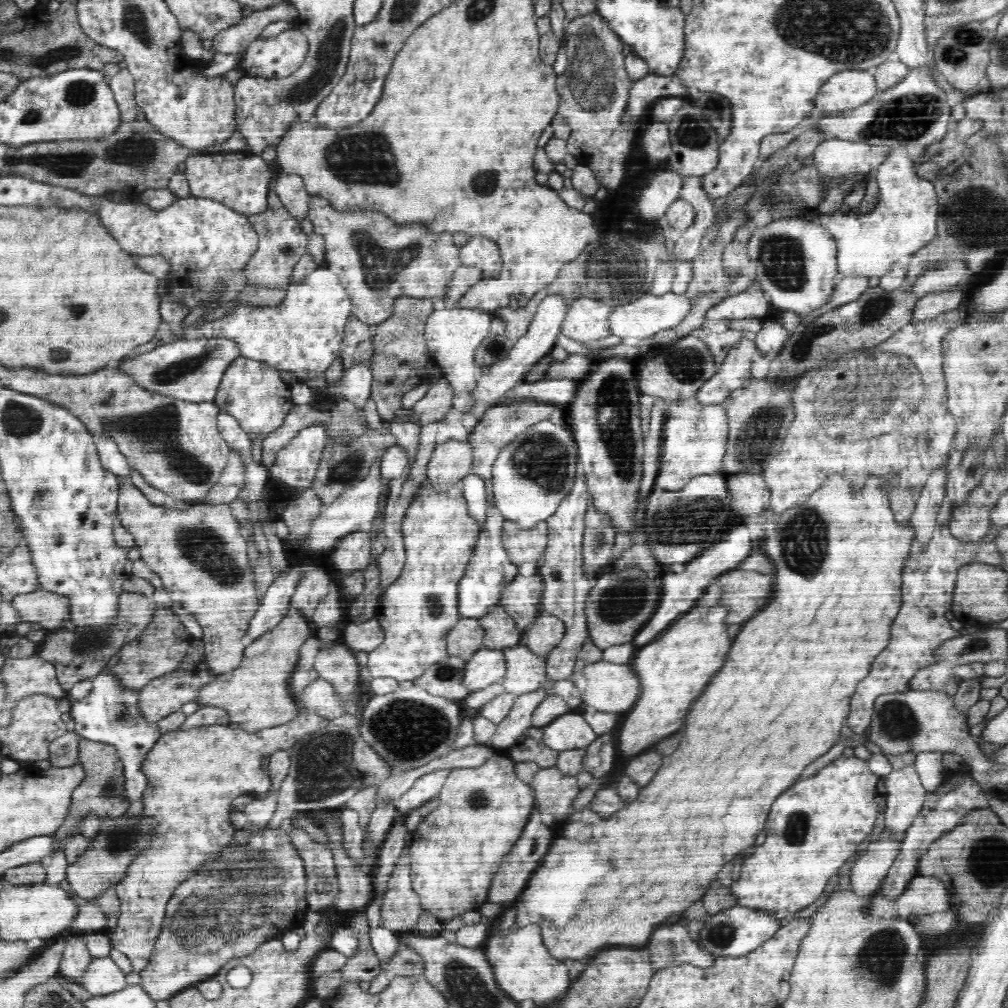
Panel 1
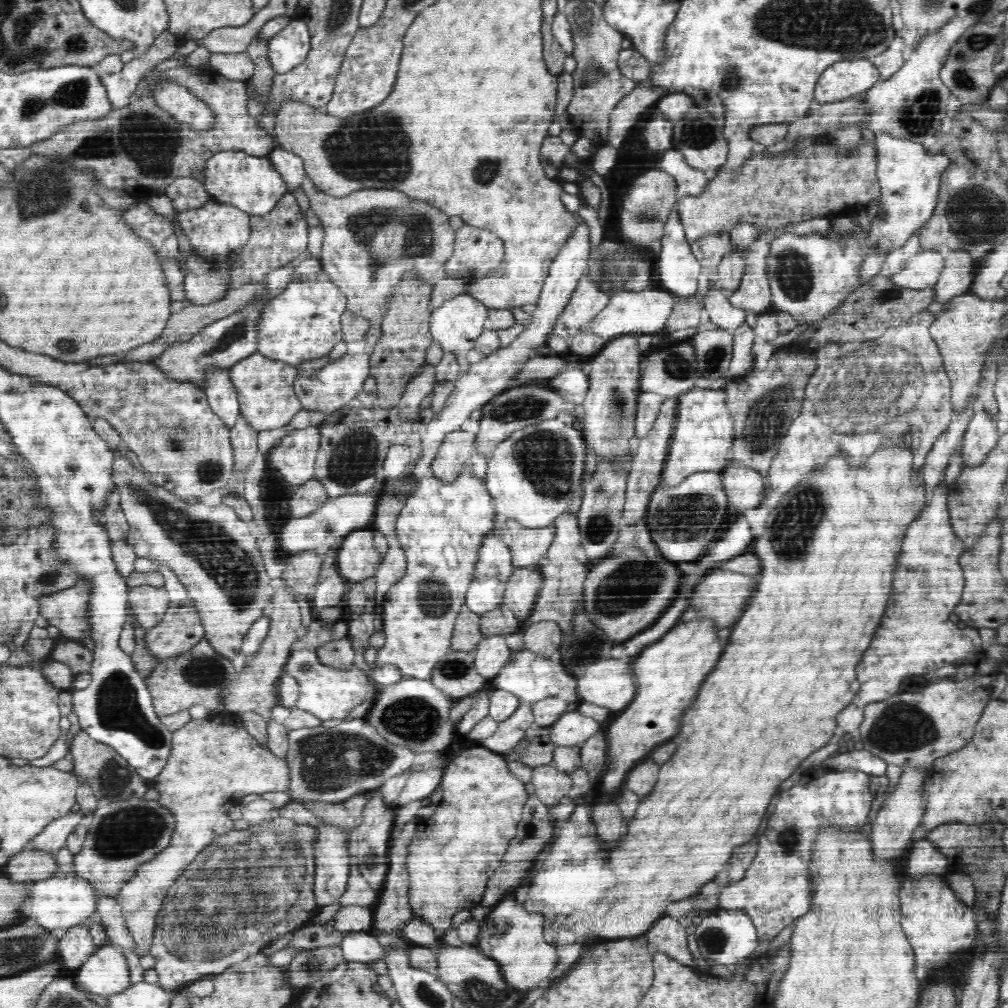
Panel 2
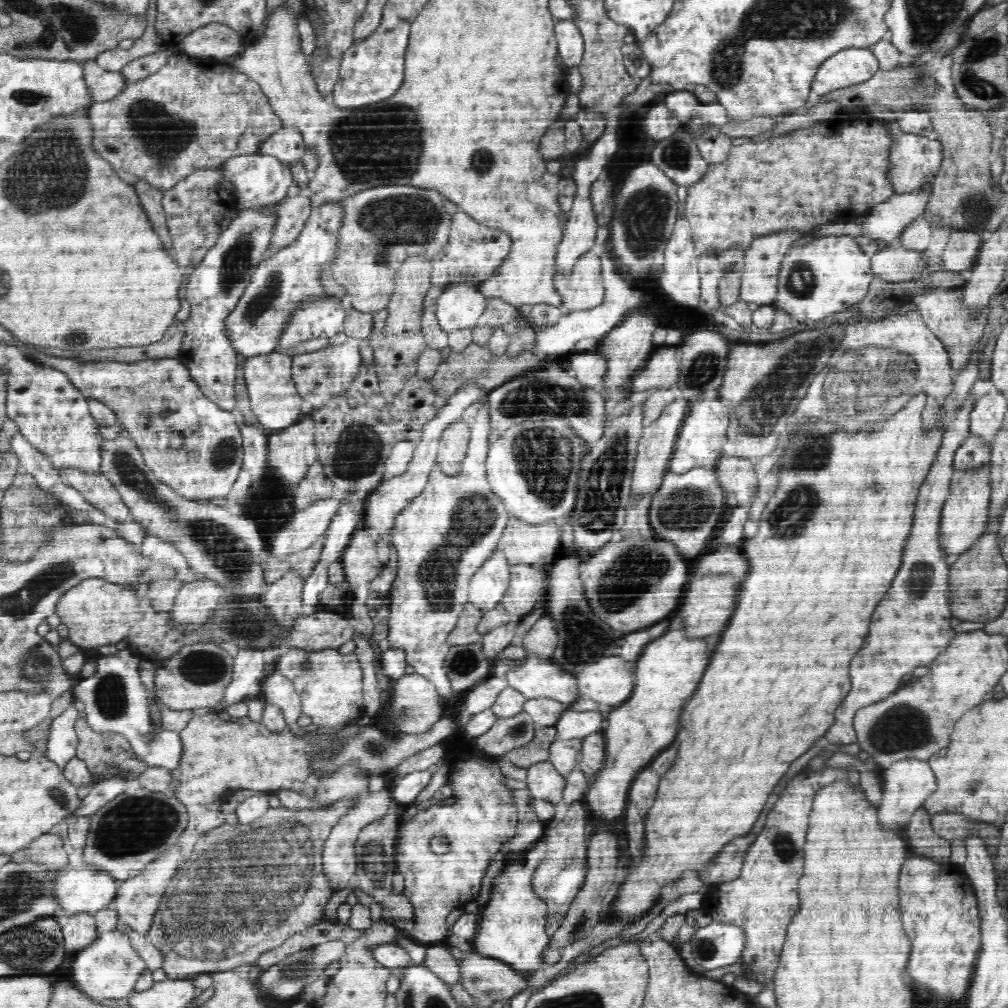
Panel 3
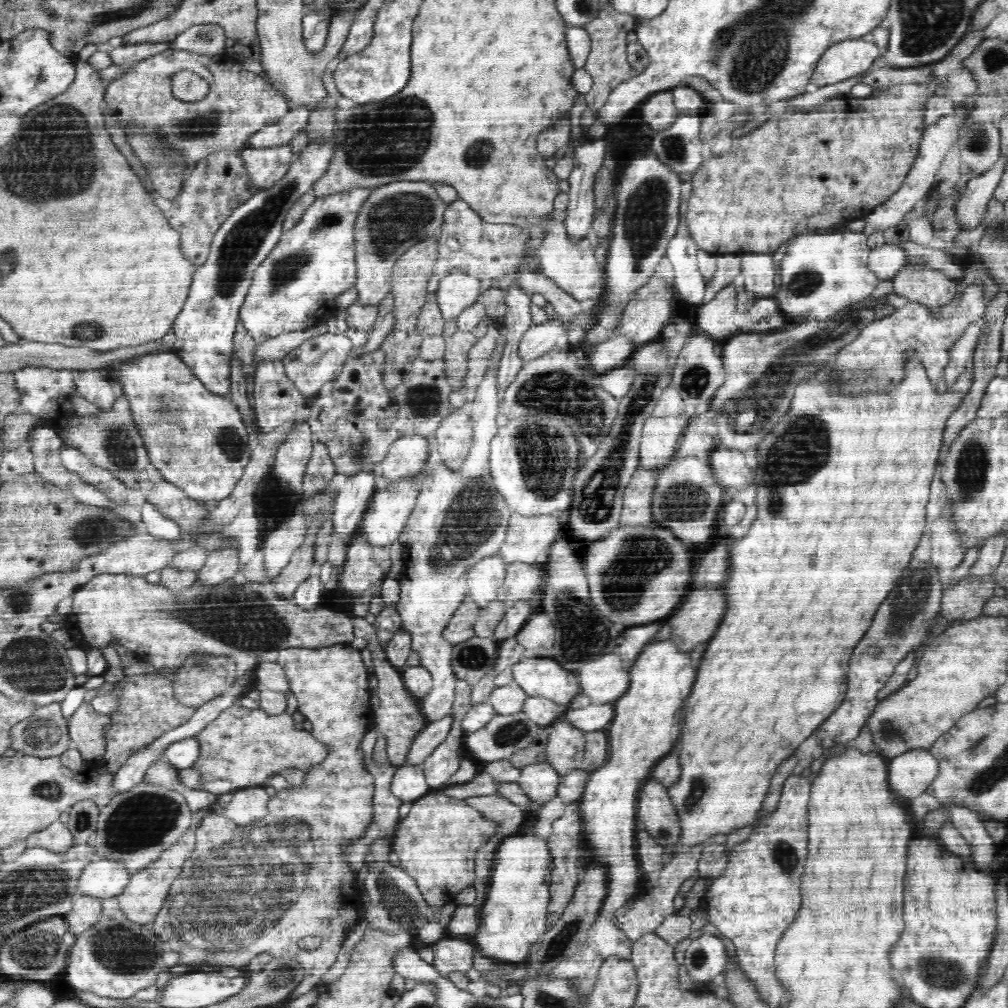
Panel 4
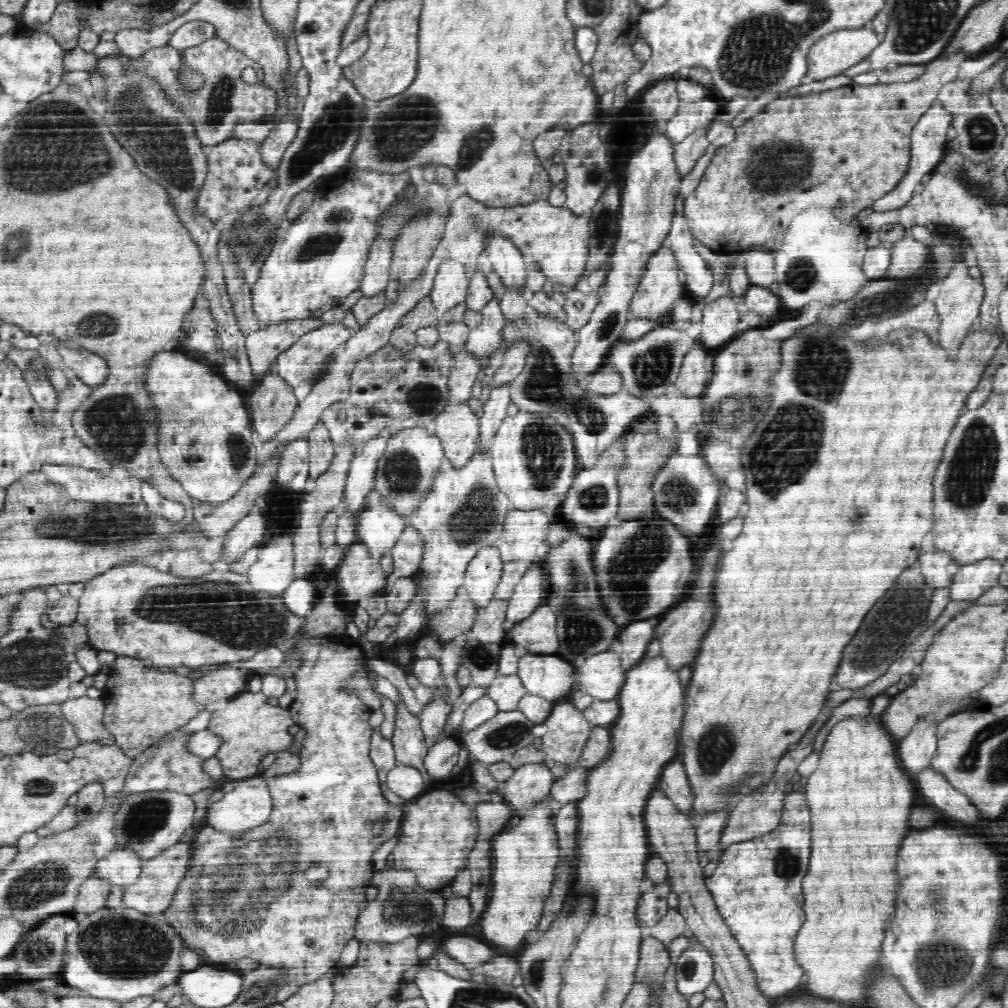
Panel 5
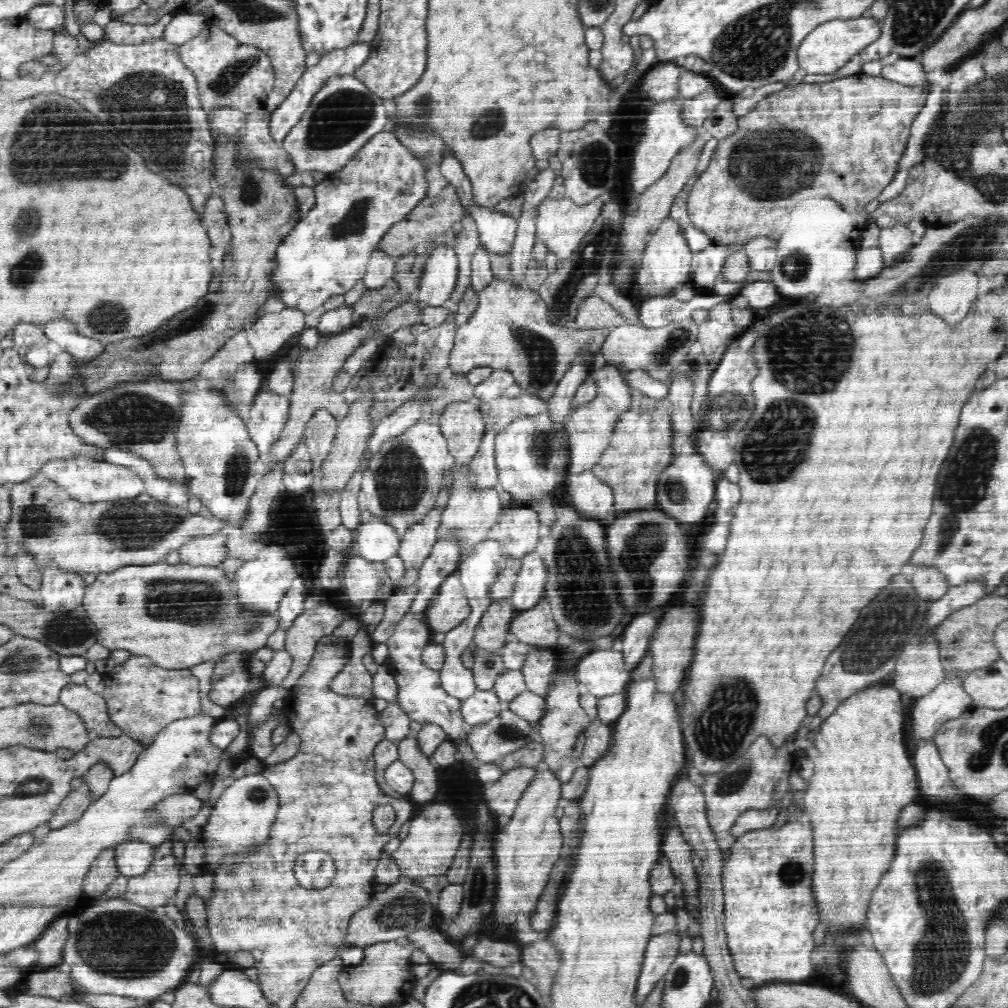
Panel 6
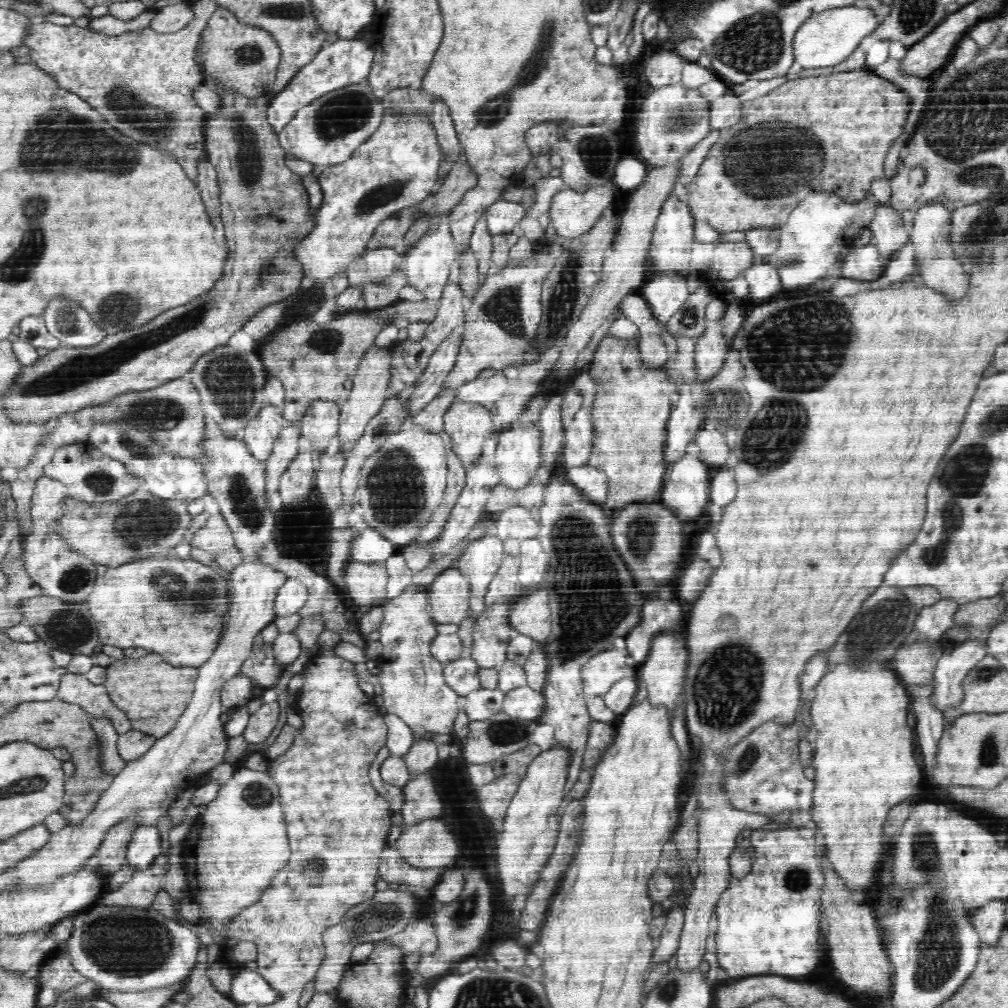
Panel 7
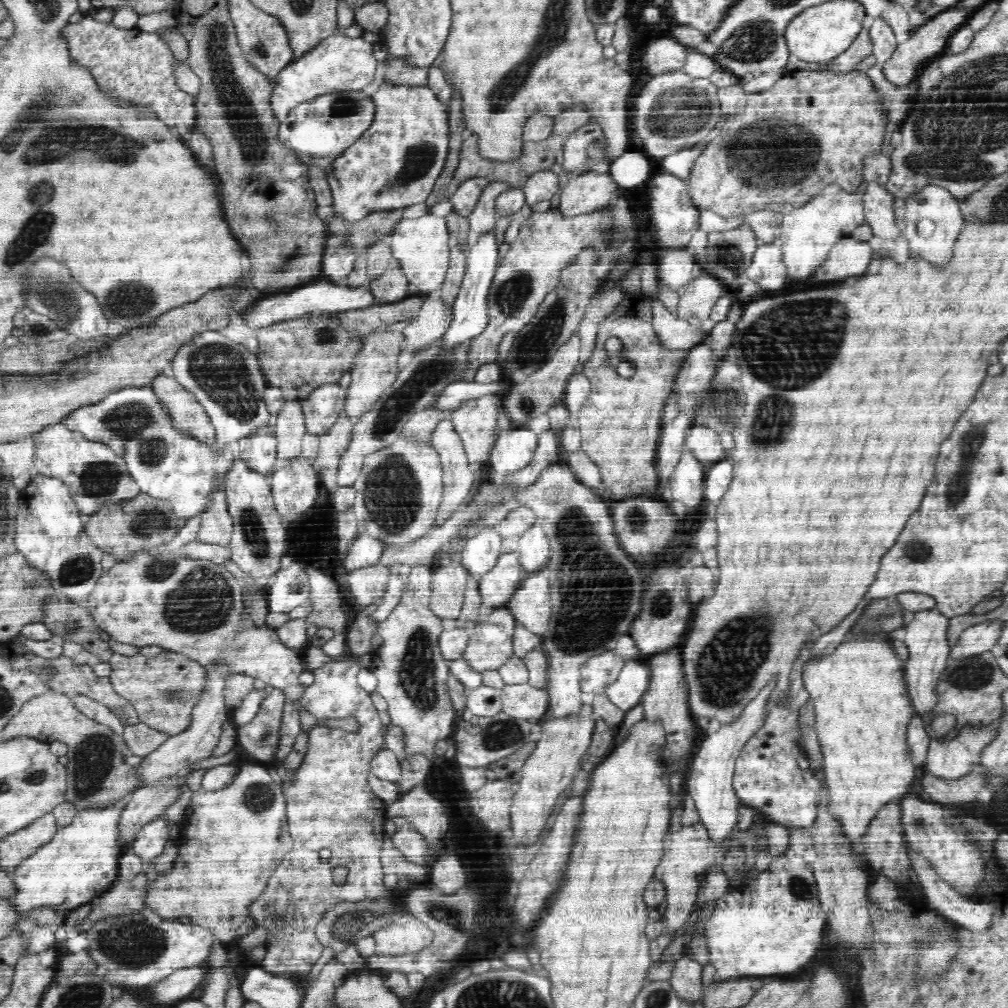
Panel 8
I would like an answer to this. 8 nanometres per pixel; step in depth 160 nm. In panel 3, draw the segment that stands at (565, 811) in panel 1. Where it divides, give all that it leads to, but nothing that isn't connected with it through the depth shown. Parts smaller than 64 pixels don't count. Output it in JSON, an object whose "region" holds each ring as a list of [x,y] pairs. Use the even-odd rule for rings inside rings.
{"region":[[[549,760],[537,762],[527,769],[527,789],[532,798],[554,805],[563,800],[565,775],[561,775]]]}

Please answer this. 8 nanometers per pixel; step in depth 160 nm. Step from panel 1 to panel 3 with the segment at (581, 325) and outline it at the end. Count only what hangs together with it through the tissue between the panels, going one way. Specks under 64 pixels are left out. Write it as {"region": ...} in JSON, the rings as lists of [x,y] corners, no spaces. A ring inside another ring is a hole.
{"region":[[[590,249],[582,254],[567,273],[554,263],[554,284],[562,296],[561,309],[570,314],[576,310],[590,310],[602,304],[606,290],[601,275],[601,258]]]}

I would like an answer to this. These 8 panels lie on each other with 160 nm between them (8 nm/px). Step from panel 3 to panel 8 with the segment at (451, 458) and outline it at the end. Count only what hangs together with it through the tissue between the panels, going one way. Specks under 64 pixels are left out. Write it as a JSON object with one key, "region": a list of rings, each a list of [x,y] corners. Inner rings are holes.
{"region":[[[480,396],[478,400],[467,400],[449,412],[470,463],[482,464],[488,461],[488,454],[496,442],[496,432],[499,432],[496,421],[501,411],[490,396]]]}

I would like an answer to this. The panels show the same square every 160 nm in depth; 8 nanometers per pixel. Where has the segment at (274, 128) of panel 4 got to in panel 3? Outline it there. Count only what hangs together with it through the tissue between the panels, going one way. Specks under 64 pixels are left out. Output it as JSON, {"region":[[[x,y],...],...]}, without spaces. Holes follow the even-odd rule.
{"region":[[[281,128],[273,136],[270,136],[262,144],[261,153],[279,158],[292,166],[296,160],[302,161],[307,150],[304,147],[304,139],[296,129]]]}

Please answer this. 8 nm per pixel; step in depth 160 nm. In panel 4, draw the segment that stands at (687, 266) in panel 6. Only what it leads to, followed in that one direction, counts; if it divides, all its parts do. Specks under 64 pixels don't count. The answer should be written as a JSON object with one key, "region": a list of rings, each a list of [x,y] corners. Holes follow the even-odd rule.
{"region":[[[654,276],[648,286],[640,287],[634,302],[624,307],[614,335],[623,334],[633,342],[634,347],[646,344],[654,336],[660,335],[670,322],[672,300],[672,286]]]}

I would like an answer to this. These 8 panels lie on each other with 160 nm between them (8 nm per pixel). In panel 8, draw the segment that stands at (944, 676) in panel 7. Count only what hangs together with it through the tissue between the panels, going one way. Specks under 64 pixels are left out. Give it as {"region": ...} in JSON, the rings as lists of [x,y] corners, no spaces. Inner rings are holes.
{"region":[[[987,621],[964,630],[960,639],[949,650],[948,662],[991,651],[992,646],[1000,638],[1004,625],[1004,621]]]}

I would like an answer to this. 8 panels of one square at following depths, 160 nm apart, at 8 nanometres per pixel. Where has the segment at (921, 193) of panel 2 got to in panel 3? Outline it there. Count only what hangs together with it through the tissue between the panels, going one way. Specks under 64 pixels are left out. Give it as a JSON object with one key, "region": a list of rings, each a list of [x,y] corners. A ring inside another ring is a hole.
{"region":[[[895,128],[897,134],[897,143],[893,147],[890,161],[889,180],[895,184],[895,195],[918,193],[927,185],[932,188],[936,172],[940,170],[940,164],[943,161],[943,147],[933,137],[922,137],[913,133],[903,134]]]}

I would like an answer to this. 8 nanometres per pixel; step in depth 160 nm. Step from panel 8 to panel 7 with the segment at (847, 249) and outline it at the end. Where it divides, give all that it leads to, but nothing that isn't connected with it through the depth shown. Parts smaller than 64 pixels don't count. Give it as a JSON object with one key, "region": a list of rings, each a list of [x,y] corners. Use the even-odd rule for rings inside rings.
{"region":[[[874,242],[862,247],[851,247],[844,255],[840,276],[856,278],[856,280],[876,280],[885,271],[881,260],[880,252]],[[852,248],[854,252],[850,252]]]}

